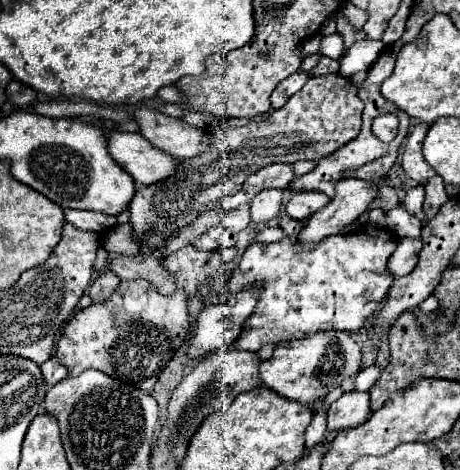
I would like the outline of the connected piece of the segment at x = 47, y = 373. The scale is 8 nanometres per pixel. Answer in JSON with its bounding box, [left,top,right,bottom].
[40,356,68,384]

